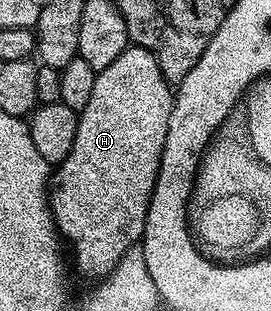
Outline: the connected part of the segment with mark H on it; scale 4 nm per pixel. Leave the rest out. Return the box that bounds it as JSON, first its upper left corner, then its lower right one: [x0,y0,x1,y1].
[48,47,173,279]

